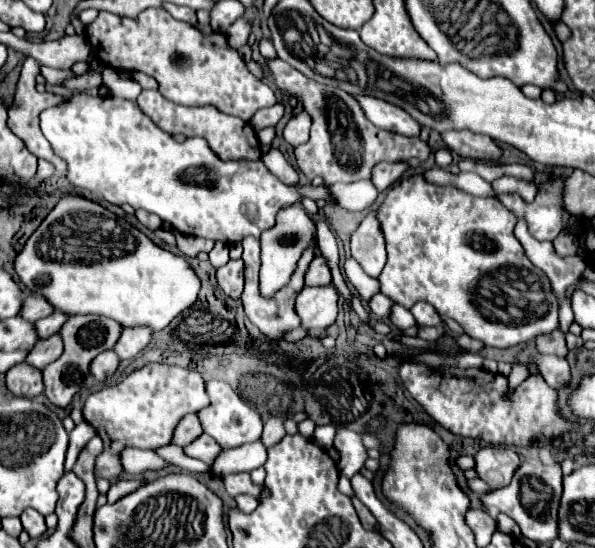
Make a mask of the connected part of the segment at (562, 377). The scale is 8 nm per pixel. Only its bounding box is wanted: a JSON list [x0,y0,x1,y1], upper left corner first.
[534,354,572,390]

